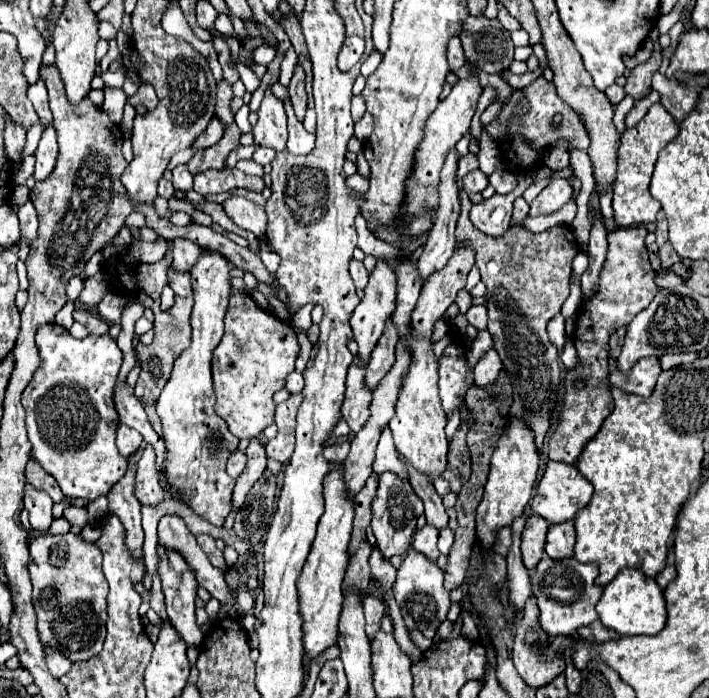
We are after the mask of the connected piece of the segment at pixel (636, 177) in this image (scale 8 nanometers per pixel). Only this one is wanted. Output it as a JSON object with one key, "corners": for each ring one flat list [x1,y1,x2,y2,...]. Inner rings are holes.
{"corners":[[656,103,652,105,652,109,648,109,648,113,644,115,644,119,640,123,636,123,632,129,626,129,622,133,622,139,620,139,620,149,618,149,618,175,616,175,616,181,614,181,614,199,612,199,612,209,616,211,614,213,614,219,620,227,636,227,640,223,648,225,648,223,654,223,656,221,656,215,660,211,660,203,650,197,650,177,652,177,652,171,654,171,654,163,656,163,656,157,658,153,664,149,664,145,668,145,676,135,680,133,674,117,664,109,664,105]]}

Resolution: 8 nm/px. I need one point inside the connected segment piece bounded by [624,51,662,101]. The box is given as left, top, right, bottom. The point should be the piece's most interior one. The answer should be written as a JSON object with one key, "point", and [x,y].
{"point":[638,85]}

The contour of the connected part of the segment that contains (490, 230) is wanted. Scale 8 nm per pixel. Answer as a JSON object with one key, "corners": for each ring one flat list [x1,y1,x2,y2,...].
{"corners":[[520,173,518,175,518,187,508,195,492,195,490,199,484,199,482,203,474,205,470,211,470,219,476,229,482,229,490,237,500,237,504,229,510,227,512,219,512,203,516,197,524,193,532,185,532,173]]}

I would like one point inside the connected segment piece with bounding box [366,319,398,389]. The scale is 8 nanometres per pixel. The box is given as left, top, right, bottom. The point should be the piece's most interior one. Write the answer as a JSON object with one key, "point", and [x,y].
{"point":[382,359]}

